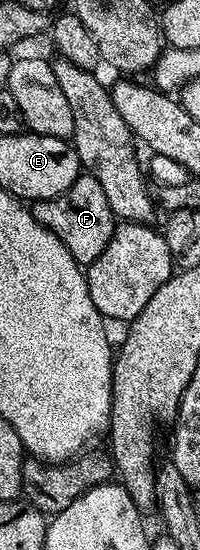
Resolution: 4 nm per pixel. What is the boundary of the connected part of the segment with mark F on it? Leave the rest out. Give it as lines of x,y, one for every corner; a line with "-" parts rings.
87,174
80,175
74,186
70,186
70,190
66,190
58,198
37,200
31,205
31,209
34,218
53,232
58,242
62,242
62,246
70,250
72,257
81,266
93,264
98,254
106,250
106,242
110,242
118,223
118,218
110,210
110,202
106,202
102,182

